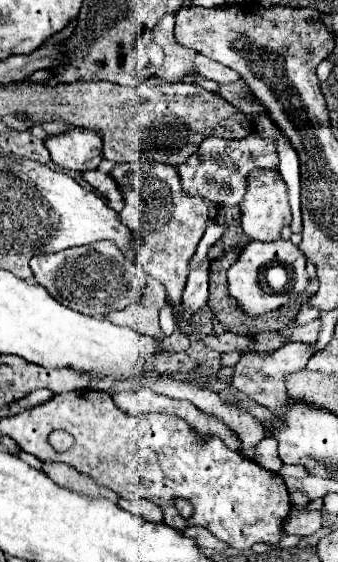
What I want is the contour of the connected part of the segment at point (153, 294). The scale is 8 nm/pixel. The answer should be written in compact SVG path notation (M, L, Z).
M147 276L147 288L143 292L143 298L121 312L109 312L107 320L111 320L113 324L119 324L119 326L131 326L139 334L161 336L159 310L165 304L167 304L165 286L159 284L155 278Z

